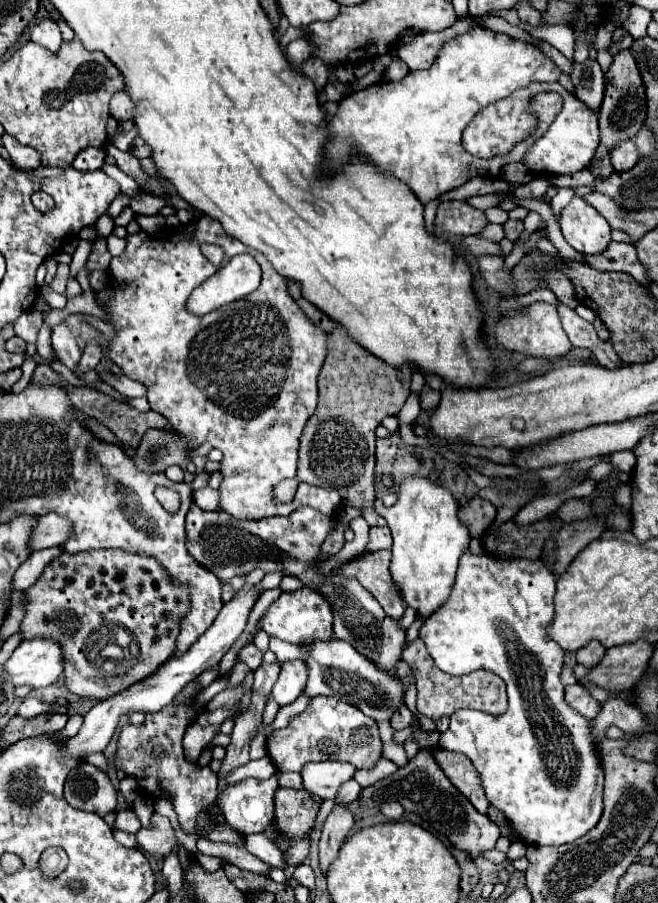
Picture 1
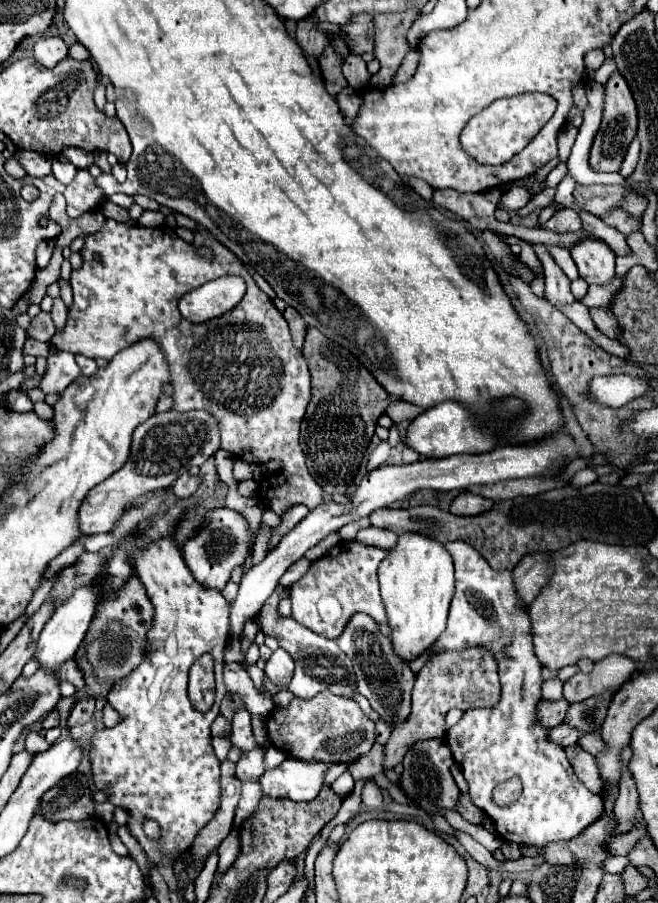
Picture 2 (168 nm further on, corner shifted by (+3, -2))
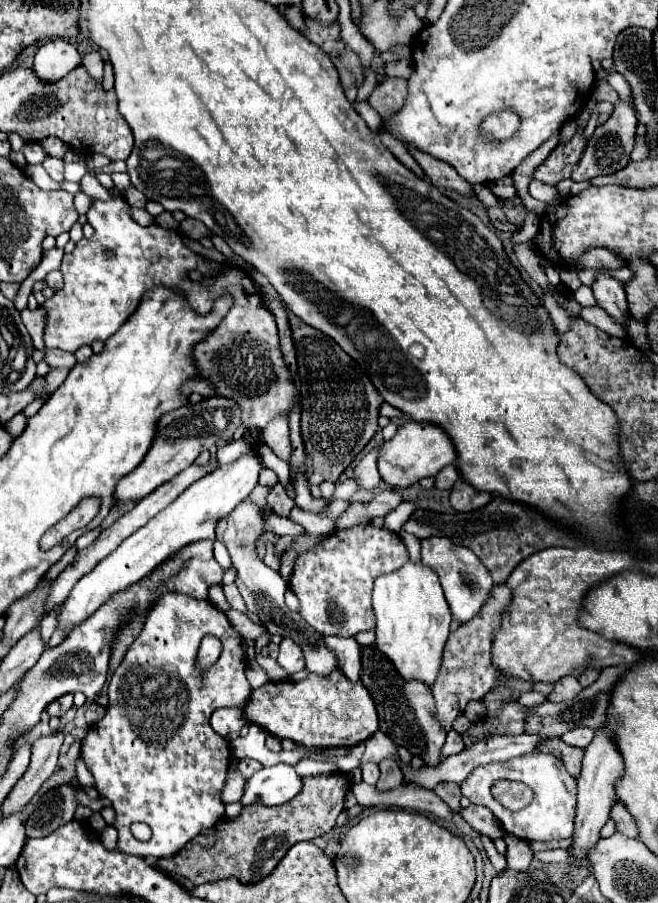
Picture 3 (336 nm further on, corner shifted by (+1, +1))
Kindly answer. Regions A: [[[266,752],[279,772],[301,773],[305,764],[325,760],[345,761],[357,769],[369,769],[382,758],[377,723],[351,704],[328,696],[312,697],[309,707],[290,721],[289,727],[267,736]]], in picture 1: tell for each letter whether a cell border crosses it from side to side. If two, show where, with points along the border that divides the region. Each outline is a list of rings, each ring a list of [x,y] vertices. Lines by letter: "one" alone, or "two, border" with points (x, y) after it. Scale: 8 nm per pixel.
A: one

